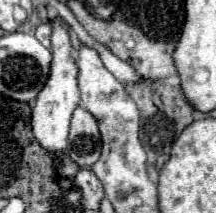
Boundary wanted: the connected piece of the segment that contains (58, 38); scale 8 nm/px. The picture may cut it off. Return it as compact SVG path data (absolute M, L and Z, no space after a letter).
M51 22L53 34L51 34L51 44L53 44L53 62L51 62L51 76L45 84L45 88L39 92L35 106L33 106L33 136L45 148L47 152L53 154L53 164L59 166L61 158L67 152L67 136L69 136L69 120L73 110L79 104L79 90L77 90L77 64L71 52L71 42L65 26L61 22Z

